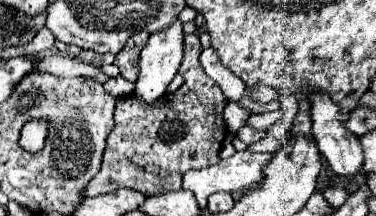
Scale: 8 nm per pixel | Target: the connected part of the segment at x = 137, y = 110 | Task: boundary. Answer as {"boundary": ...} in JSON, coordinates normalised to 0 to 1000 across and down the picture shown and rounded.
{"boundary":[[[495,162],[489,171],[489,273],[479,301],[473,338],[489,356],[489,384],[463,421],[441,431],[431,458],[420,458],[410,486],[388,486],[372,449],[362,440],[330,440],[314,449],[309,477],[309,523],[303,523],[303,597],[282,644],[282,690],[271,718],[271,773],[250,810],[250,829],[223,866],[218,912],[250,912],[271,894],[293,894],[309,875],[356,875],[372,884],[378,903],[420,903],[420,894],[447,894],[447,884],[473,884],[479,829],[489,792],[505,782],[543,782],[559,764],[574,764],[585,745],[585,690],[601,644],[601,588],[590,551],[590,514],[606,477],[601,440],[590,412],[543,338],[532,301],[532,190],[527,162]]]}

